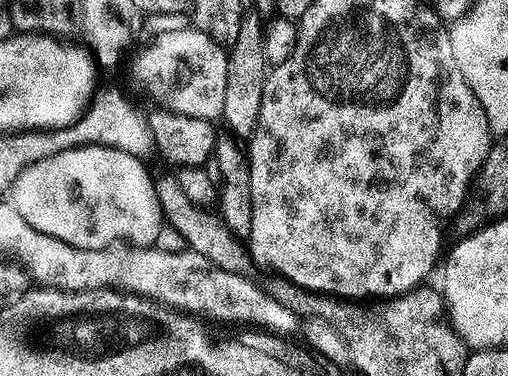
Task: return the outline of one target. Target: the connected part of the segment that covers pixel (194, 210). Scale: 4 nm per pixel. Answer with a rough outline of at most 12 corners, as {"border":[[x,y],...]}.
{"border":[[175,173],[154,182],[167,229],[212,266],[247,275],[247,245],[190,201]]}

